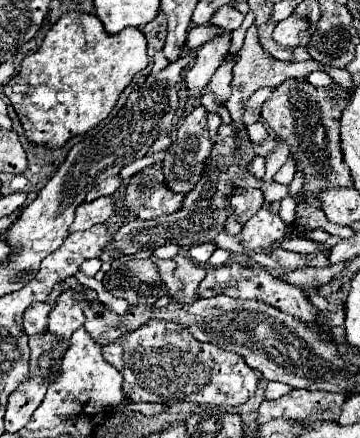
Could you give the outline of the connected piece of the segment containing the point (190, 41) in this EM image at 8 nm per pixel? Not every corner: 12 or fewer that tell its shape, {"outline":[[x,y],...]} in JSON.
{"outline":[[197,25],[187,35],[187,49],[199,49],[211,37],[227,33],[213,25]]}

